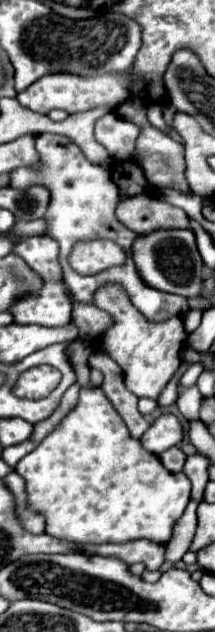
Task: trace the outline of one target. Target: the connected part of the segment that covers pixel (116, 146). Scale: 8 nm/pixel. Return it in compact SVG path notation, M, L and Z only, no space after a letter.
M110 112L96 120L94 136L112 158L126 160L134 154L134 144L140 136L140 126L136 126L134 122L126 122L118 114Z

